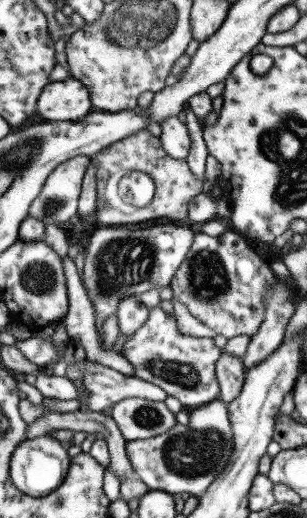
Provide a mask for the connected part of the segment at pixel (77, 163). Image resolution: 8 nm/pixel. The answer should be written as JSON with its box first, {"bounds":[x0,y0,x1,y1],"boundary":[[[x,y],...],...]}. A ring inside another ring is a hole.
{"bounds":[27,155,89,227],"boundary":[[[78,155],[57,164],[44,180],[40,192],[30,203],[27,215],[41,224],[67,227],[68,219],[77,214],[80,182],[89,157]]]}

